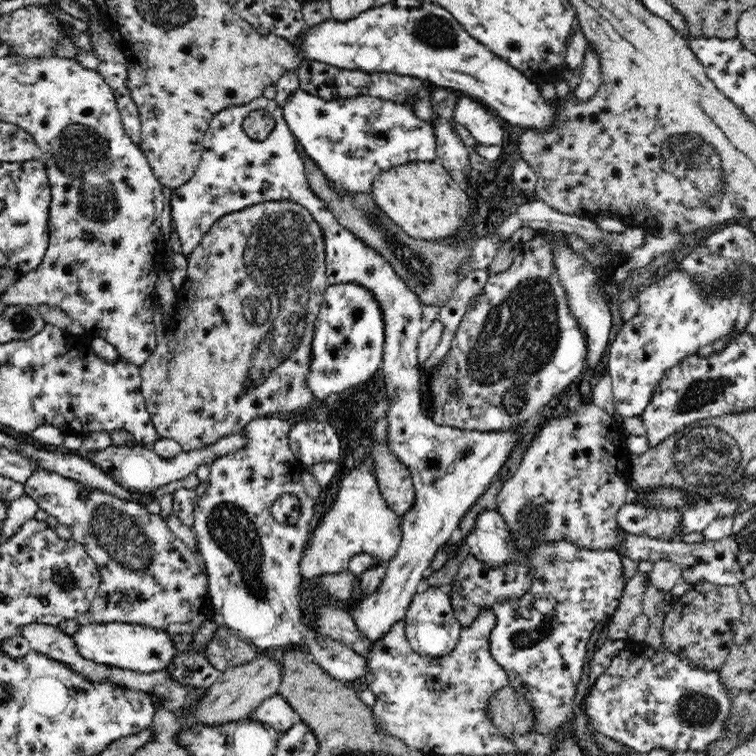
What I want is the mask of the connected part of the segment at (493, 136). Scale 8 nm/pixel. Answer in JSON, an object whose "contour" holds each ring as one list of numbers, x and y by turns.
{"contour":[[471,97,460,98,454,106,454,119,457,126,465,126,479,144,486,146,503,144,503,121,479,101]]}

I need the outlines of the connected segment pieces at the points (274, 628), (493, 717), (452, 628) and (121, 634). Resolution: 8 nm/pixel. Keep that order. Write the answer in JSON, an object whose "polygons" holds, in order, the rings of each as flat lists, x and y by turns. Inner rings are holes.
{"polygons":[[[272,416,251,420,244,430,245,436,249,439,247,446,242,450,234,450,230,454,218,456,210,464,210,478,204,496,200,496,200,502,196,504,192,526,200,554,205,560,208,595,210,596,210,616,215,623,229,628,241,639,260,650,279,647,303,649,306,647,320,668,323,668,332,678,349,685,352,680,366,676,366,672,368,672,367,658,356,653,346,644,321,635,317,629,308,628,300,621,302,612,298,605,300,602,299,586,303,576,299,562,310,531,309,524,314,514,315,502,306,495,301,481,305,466,289,447,290,430,292,430,290,420],[282,494,294,495,302,503,301,515,295,525,280,524,271,515,270,508]],[[508,685,489,698,487,716,492,724,509,738,513,734,535,730,532,709,526,697]],[[448,587,421,588,414,595,405,616,405,635,409,644,422,657,443,657,456,647,463,626,455,617]],[[107,622,82,625,72,634,82,657,111,667,139,673,166,671,176,661,176,649,170,635,148,625]]]}

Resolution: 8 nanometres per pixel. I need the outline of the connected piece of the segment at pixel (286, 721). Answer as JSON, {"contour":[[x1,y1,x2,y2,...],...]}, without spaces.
{"contour":[[278,694,264,699,248,718,268,724,279,733,286,732,294,723,300,722,298,713]]}

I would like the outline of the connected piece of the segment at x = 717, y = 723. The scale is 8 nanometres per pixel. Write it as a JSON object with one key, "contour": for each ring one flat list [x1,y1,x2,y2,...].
{"contour":[[643,641,628,644,612,659,588,689,583,711,594,730,637,753,666,749,706,754,712,742,726,739,730,693,718,669,700,669,666,647,654,649]]}

